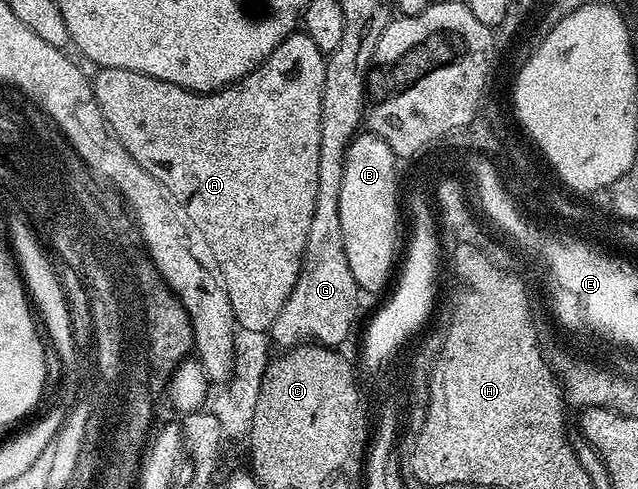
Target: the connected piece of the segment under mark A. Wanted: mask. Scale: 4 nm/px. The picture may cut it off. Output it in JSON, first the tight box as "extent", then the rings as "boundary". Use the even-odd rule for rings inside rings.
{"extent":[91,31,326,333],"boundary":[[[294,31],[255,71],[215,93],[191,93],[174,83],[166,83],[162,79],[125,69],[100,69],[97,77],[91,78],[96,102],[112,134],[124,144],[126,151],[130,151],[134,160],[146,171],[150,171],[150,175],[154,175],[154,179],[158,179],[158,183],[162,183],[162,187],[170,191],[172,198],[180,202],[188,216],[189,226],[202,231],[206,243],[210,243],[210,251],[214,251],[214,259],[218,259],[218,271],[222,271],[226,295],[230,295],[230,307],[234,307],[239,328],[268,333],[274,319],[278,319],[278,311],[282,311],[290,291],[294,291],[294,283],[300,274],[306,234],[310,231],[310,219],[314,216],[314,199],[318,199],[318,143],[322,123],[322,91],[326,79],[325,64],[326,55],[320,50],[318,43],[314,43],[308,33]]]}

